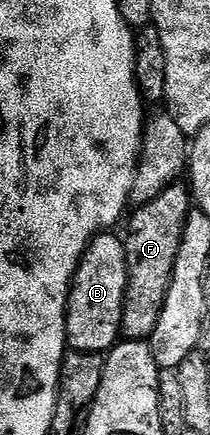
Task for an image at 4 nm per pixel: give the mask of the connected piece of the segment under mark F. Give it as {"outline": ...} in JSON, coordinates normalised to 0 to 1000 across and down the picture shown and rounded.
{"outline":[[[881,425],[805,428],[743,460],[652,476],[614,494],[595,513],[600,605],[610,607],[610,653],[600,687],[581,710],[581,766],[600,782],[710,782],[743,745],[762,736],[762,717],[781,708],[781,690],[800,680],[800,662],[819,644],[819,625],[838,607],[838,579],[857,579],[867,526],[914,480],[914,446]]]}

